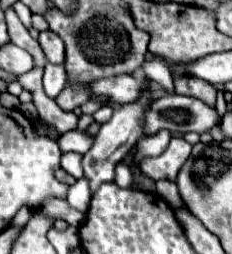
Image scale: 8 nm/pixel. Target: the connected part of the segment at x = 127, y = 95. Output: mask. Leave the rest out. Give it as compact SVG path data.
M119 75L115 79L99 79L91 85L91 95L105 95L111 103L123 105L139 99L145 89L145 81L137 81L131 75Z

